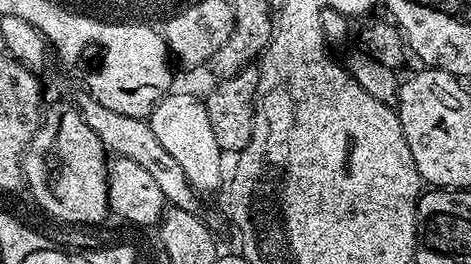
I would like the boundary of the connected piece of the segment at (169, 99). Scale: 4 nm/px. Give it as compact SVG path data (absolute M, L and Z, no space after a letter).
M168 92L151 111L149 123L153 134L157 134L157 142L161 142L161 146L165 146L166 152L175 159L177 166L181 166L185 178L196 193L218 190L219 183L222 180L224 183L225 180L225 172L224 176L222 172L225 153L213 135L206 103L200 97L198 100L191 92Z

